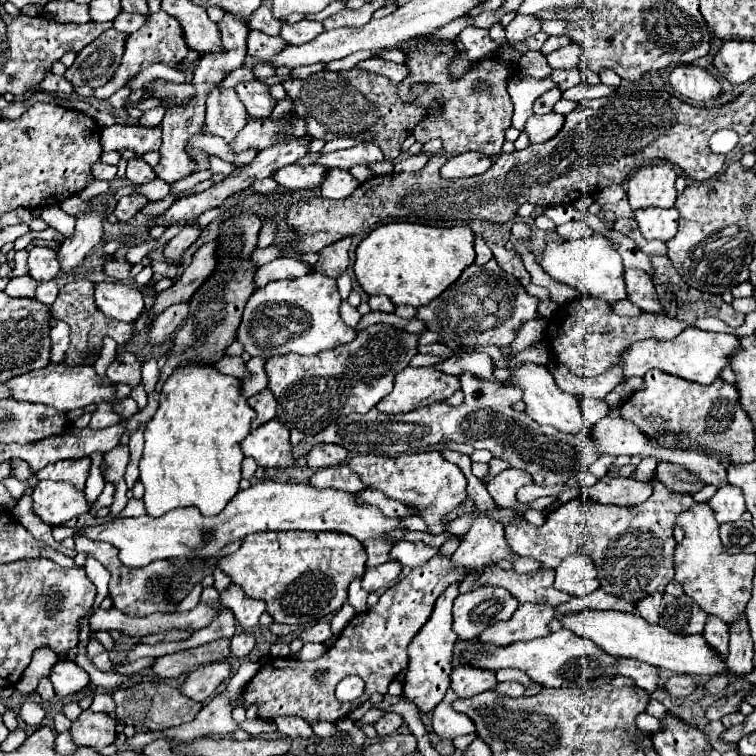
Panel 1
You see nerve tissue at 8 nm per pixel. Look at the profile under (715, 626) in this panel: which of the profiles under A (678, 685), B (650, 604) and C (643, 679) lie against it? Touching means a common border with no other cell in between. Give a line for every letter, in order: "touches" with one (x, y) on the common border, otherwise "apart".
A: apart
B: apart
C: apart

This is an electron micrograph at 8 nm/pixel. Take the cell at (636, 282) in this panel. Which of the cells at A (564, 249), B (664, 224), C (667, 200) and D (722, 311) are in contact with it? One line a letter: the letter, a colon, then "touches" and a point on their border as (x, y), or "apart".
A: touches (624, 283)
B: apart
C: apart
D: touches (657, 296)

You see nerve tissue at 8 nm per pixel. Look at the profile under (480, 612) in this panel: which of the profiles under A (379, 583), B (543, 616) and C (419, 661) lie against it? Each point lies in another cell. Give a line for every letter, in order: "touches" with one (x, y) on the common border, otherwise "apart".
A: apart
B: touches (500, 620)
C: touches (452, 618)

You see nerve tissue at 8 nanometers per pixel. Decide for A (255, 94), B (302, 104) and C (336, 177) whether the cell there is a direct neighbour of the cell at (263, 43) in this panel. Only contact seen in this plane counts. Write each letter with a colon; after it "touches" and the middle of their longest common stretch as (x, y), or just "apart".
A: apart
B: apart
C: apart

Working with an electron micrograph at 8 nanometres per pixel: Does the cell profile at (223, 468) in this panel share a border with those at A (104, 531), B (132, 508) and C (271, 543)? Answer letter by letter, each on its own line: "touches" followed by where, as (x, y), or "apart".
A: touches (196, 508)
B: touches (144, 507)
C: apart

